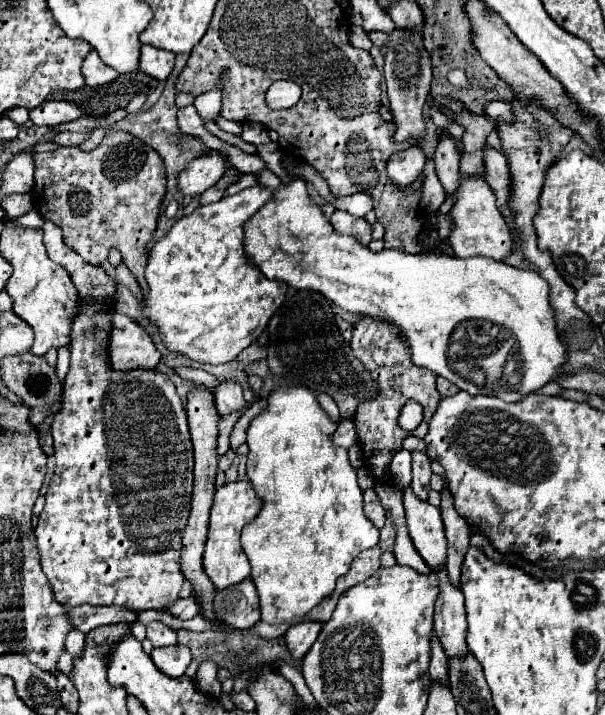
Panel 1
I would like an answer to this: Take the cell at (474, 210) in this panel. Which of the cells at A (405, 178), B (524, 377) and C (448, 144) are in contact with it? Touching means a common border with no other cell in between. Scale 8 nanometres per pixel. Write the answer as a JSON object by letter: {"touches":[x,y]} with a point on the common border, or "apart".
{"A":"apart","B":{"touches":[479,256]},"C":{"touches":[456,185]}}

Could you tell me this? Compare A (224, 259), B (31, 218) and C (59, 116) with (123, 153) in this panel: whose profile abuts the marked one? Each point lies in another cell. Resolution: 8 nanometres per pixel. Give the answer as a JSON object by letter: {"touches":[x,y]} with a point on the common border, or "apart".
{"A":{"touches":[145,276]},"B":{"touches":[39,213]},"C":"apart"}

